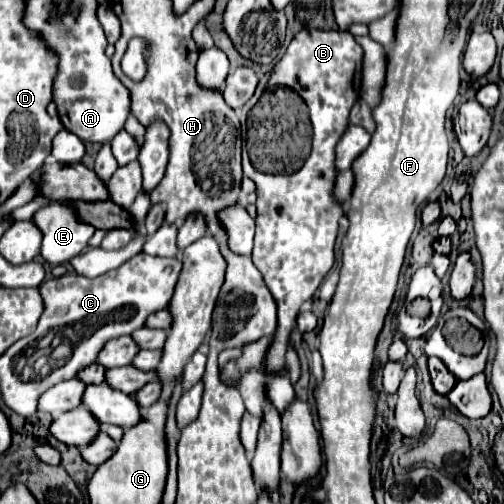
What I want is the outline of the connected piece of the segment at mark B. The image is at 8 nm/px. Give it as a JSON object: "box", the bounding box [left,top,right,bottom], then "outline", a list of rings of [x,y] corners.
{"box":[242,29,363,373],"outline":[[[303,29],[299,31],[283,59],[273,67],[273,73],[269,77],[269,83],[279,83],[287,87],[295,87],[299,95],[303,95],[309,117],[313,125],[313,147],[305,159],[279,159],[279,153],[275,153],[273,167],[257,167],[247,152],[242,155],[242,169],[247,177],[251,177],[257,185],[257,231],[255,231],[255,245],[253,245],[253,263],[263,273],[263,279],[271,291],[271,295],[277,301],[279,309],[279,325],[275,331],[275,341],[271,345],[269,357],[267,357],[267,371],[277,373],[283,367],[285,349],[289,343],[289,333],[293,329],[295,317],[305,301],[313,297],[319,283],[323,281],[325,273],[333,267],[333,247],[339,231],[339,219],[345,217],[345,205],[335,199],[335,147],[345,133],[349,125],[349,113],[359,97],[361,87],[361,71],[363,71],[363,49],[355,41],[355,37],[347,31],[319,31],[319,29]]]}

